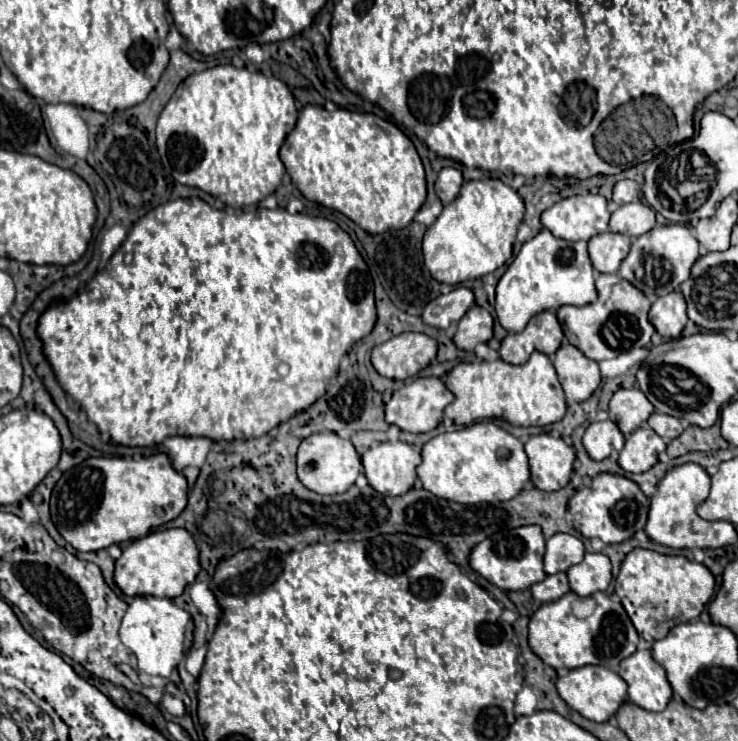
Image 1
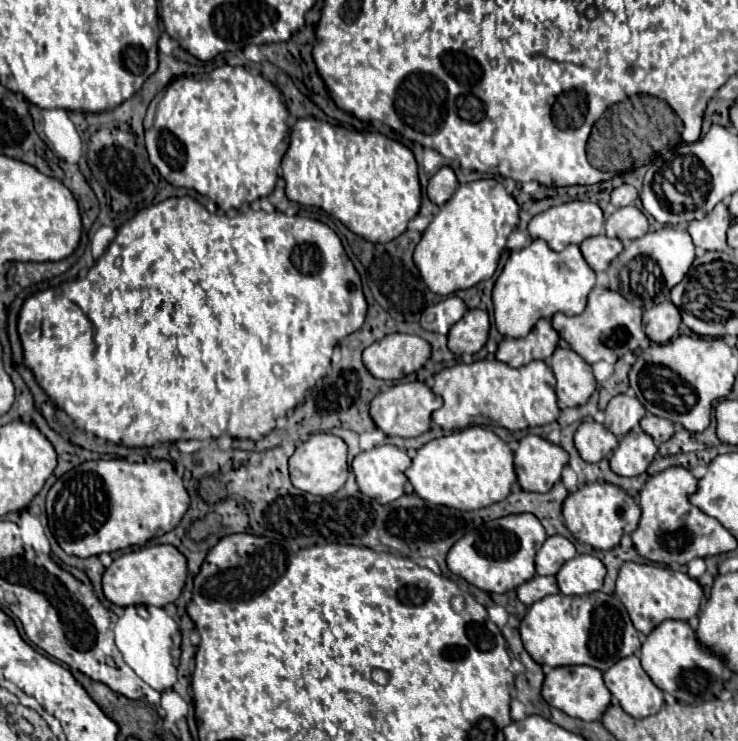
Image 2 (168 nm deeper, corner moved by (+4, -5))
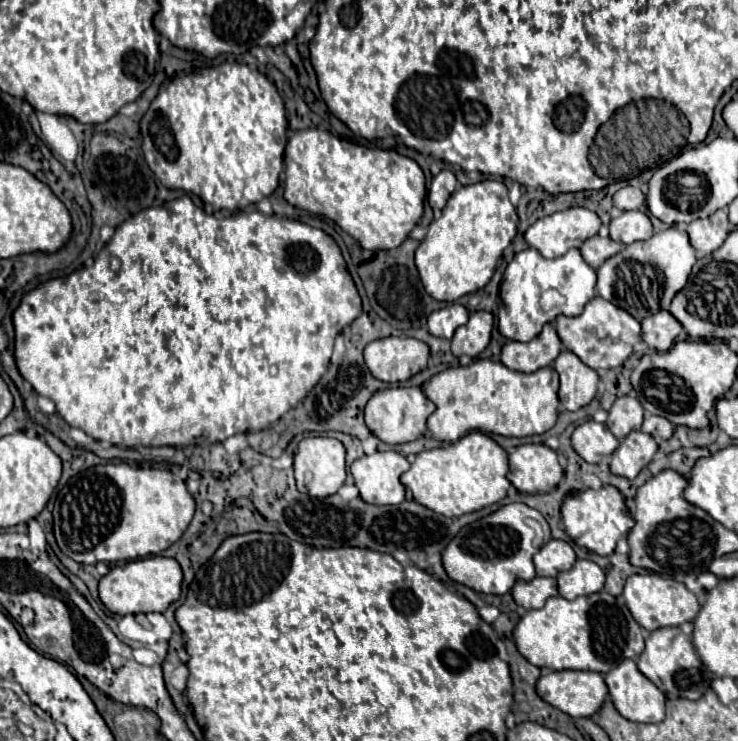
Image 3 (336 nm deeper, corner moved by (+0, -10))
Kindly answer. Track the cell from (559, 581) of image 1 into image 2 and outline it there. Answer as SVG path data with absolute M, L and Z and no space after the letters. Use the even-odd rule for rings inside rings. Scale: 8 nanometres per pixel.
M535 575L531 581L523 583L519 589L517 589L517 597L521 603L525 603L527 607L533 605L535 601L547 597L547 595L555 595L559 593L559 587L557 587L557 579L555 577L541 577L541 575Z

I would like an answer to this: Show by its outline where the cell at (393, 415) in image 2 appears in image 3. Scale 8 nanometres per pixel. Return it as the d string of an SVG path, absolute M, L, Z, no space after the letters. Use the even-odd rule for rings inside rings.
M387 388L375 392L365 406L367 428L387 444L403 444L421 438L427 430L427 418L435 412L435 404L423 394L421 388Z

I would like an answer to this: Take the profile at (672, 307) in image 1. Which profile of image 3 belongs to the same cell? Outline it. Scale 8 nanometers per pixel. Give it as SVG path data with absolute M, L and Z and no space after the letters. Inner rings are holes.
M661 310L659 314L653 314L649 318L645 318L641 322L641 336L643 342L653 348L653 350L669 350L675 342L675 338L679 336L679 332L683 330L683 326L675 320L673 314L669 314L667 310Z

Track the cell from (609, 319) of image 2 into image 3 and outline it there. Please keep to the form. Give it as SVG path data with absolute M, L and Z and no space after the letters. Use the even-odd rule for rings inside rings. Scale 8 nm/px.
M593 298L587 302L585 310L579 316L557 316L555 318L557 334L567 350L579 356L583 364L587 364L593 370L599 368L617 368L621 366L633 352L633 346L641 342L641 326L639 322L627 314L625 310L619 310L617 306L611 306L611 302L603 298Z

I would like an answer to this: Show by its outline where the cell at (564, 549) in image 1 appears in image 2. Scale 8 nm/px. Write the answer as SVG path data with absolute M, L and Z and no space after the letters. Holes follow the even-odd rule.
M561 535L547 537L547 541L537 551L537 557L535 557L537 575L557 575L559 569L563 567L563 563L567 563L575 555L577 555L575 545L569 539L561 537Z

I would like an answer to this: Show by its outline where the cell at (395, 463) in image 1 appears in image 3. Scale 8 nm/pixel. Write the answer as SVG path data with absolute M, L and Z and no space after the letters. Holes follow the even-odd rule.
M375 452L371 456L363 456L351 464L351 474L355 478L355 486L365 502L371 504L399 504L405 500L405 486L399 482L399 476L409 470L409 462L399 452Z

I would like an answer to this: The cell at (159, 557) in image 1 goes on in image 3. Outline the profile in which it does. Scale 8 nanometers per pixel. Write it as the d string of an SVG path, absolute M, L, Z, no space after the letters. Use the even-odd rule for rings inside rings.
M151 556L143 560L131 560L121 566L113 566L107 576L99 582L99 598L101 602L119 616L137 614L137 612L165 612L169 604L173 604L181 594L183 572L179 562L165 556Z

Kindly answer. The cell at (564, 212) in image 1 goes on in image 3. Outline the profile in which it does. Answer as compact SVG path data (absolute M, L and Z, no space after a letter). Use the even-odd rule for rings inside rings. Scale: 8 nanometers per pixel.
M569 208L531 224L525 232L525 242L545 258L557 258L569 248L581 248L581 244L595 236L599 228L601 220L595 212L587 208Z

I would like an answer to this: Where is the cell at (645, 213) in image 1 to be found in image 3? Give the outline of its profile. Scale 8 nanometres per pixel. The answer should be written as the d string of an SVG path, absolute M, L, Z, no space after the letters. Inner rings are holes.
M633 210L633 212L623 212L619 218L611 220L611 238L615 242L631 244L637 240L647 240L653 236L653 226L647 214Z

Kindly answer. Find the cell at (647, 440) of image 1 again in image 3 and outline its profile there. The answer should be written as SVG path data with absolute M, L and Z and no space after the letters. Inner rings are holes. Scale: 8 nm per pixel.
M633 430L611 454L609 470L617 476L633 480L641 472L641 468L651 462L655 452L657 452L657 442L651 438L651 434Z

